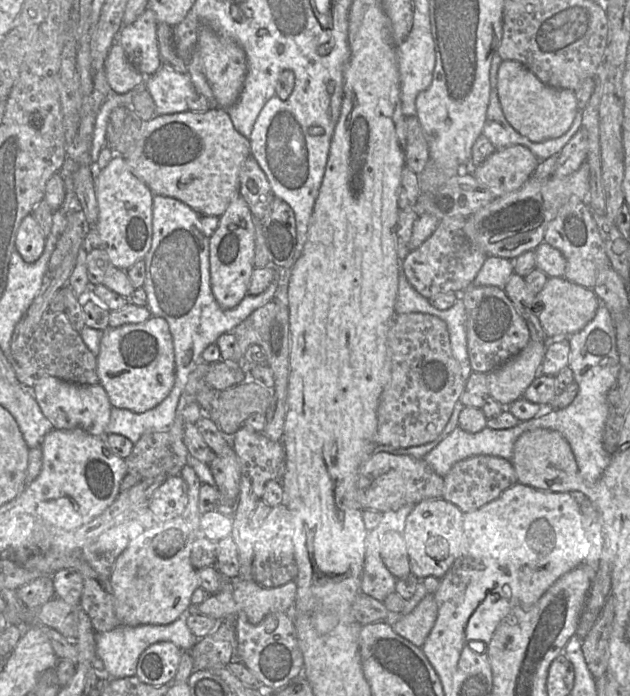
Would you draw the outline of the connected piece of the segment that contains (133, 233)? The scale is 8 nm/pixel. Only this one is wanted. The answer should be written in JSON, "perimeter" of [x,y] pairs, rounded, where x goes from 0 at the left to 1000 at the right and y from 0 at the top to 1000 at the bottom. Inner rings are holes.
{"perimeter":[[[183,221],[171,236],[156,249],[151,259],[156,293],[156,319],[151,328],[141,328],[137,338],[138,353],[159,353],[171,366],[178,382],[202,389],[217,375],[227,374],[235,364],[243,341],[241,292],[243,277],[235,267],[206,244],[195,223]]]}

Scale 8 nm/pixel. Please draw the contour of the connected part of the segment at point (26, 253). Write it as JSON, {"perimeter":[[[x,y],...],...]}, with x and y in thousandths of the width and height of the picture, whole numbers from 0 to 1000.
{"perimeter":[[[51,307],[37,313],[24,343],[24,358],[38,375],[52,378],[67,366],[73,339]]]}

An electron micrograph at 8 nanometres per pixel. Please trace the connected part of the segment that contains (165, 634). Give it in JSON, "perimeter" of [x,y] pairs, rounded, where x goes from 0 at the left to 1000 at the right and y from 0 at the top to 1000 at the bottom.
{"perimeter":[[[289,882],[281,891],[263,898],[187,899],[176,907],[151,912],[152,941],[163,950],[167,967],[176,976],[216,971],[219,947],[241,925],[271,922],[290,935],[303,935],[314,920],[297,899],[295,882]]]}

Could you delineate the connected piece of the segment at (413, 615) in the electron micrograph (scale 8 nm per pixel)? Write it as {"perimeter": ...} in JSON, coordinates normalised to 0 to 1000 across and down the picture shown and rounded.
{"perimeter":[[[687,852],[676,855],[659,875],[622,898],[625,907],[662,930],[670,930],[695,882]]]}

